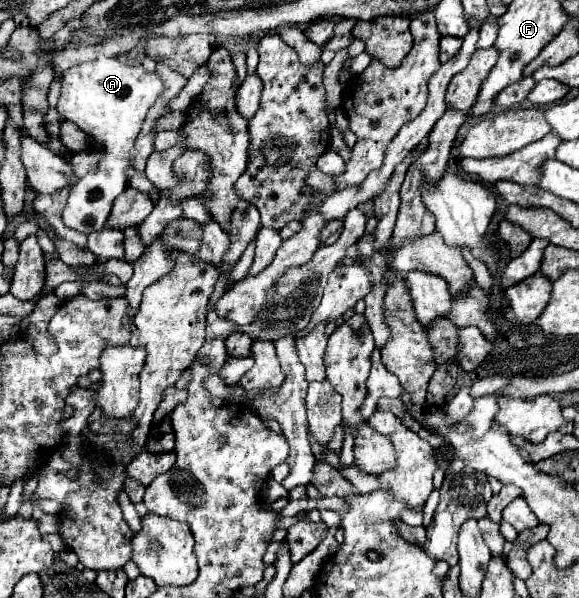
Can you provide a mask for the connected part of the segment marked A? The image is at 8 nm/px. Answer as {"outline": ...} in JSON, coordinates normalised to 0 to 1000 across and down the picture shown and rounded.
{"outline":[[[168,92],[164,102],[150,102],[116,115],[105,132],[105,162],[98,172],[102,192],[136,209],[147,226],[171,239],[174,266],[164,286],[140,296],[119,319],[105,366],[116,380],[154,393],[181,380],[195,336],[219,316],[216,286],[233,263],[233,232],[244,219],[257,179],[278,162],[285,139],[271,122],[257,122],[247,112],[219,112],[199,95]]]}

